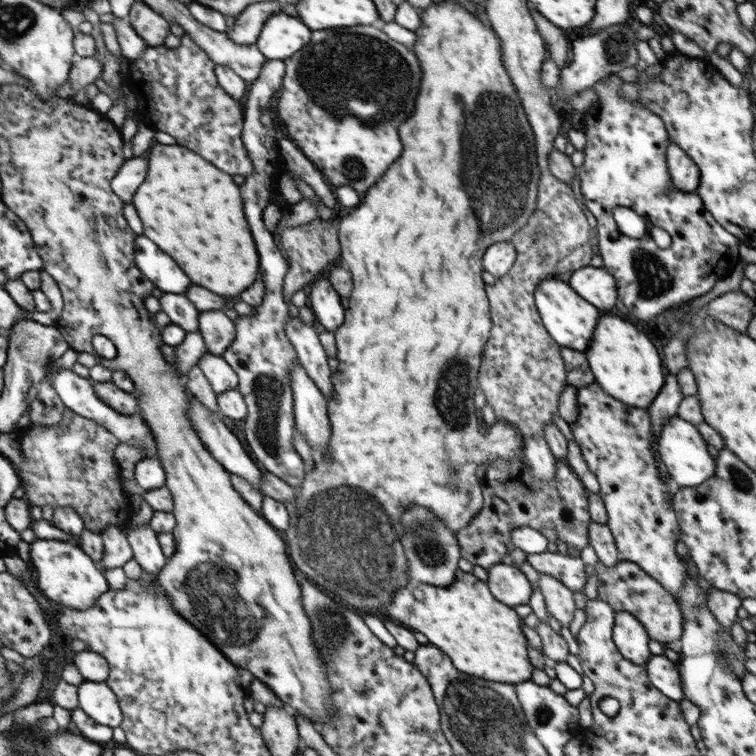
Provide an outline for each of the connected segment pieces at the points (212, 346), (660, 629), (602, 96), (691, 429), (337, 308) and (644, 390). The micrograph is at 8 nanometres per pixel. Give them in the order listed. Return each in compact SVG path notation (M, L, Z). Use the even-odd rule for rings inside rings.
M208 310L199 313L199 330L204 337L207 352L216 356L230 350L238 329L222 310Z
M619 560L613 567L600 562L595 568L598 571L598 598L605 600L615 613L632 614L644 626L649 638L656 642L666 645L682 637L684 620L676 597L643 568L628 560Z
M617 74L608 75L607 81L598 81L592 88L597 98L585 111L582 132L587 140L584 147L584 163L578 167L581 191L586 207L594 216L594 235L598 254L606 270L616 279L617 298L640 320L654 320L652 316L664 310L689 302L714 288L716 282L724 280L730 271L743 265L738 247L741 242L730 234L702 204L696 193L684 193L674 187L666 166L666 150L671 144L666 126L660 116L649 111L640 101L630 101L620 95L623 80ZM618 206L630 208L646 223L646 234L630 238L620 232L613 212ZM653 226L666 230L672 238L668 248L660 248L650 235Z
M674 415L663 422L663 427L657 440L657 449L675 488L695 487L714 476L715 458L710 455L706 445L707 442L704 437L700 434L696 425L693 425L690 421Z
M320 276L307 288L307 293L316 320L327 331L335 332L345 319L346 307L343 298L336 292L329 279Z
M601 316L585 355L595 382L622 403L648 409L665 383L662 358L646 334L616 316Z

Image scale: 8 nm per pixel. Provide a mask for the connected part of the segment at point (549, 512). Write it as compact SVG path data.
M524 454L504 460L487 460L477 468L477 480L483 494L483 507L466 527L457 532L456 538L463 558L473 565L488 570L492 565L502 563L509 554L506 544L511 541L513 528L524 525L541 532L549 542L558 540L567 546L583 549L590 544L589 524L593 521L589 513L589 494L579 477L567 465L566 460L557 460L557 471L550 482L536 480Z

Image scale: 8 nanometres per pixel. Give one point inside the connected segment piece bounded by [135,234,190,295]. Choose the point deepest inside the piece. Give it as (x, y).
(152, 262)

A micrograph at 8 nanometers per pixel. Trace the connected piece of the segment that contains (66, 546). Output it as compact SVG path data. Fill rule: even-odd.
M36 539L29 546L30 567L34 572L35 584L53 604L88 610L98 598L108 592L108 582L102 572L94 566L94 561L82 548L71 541Z

